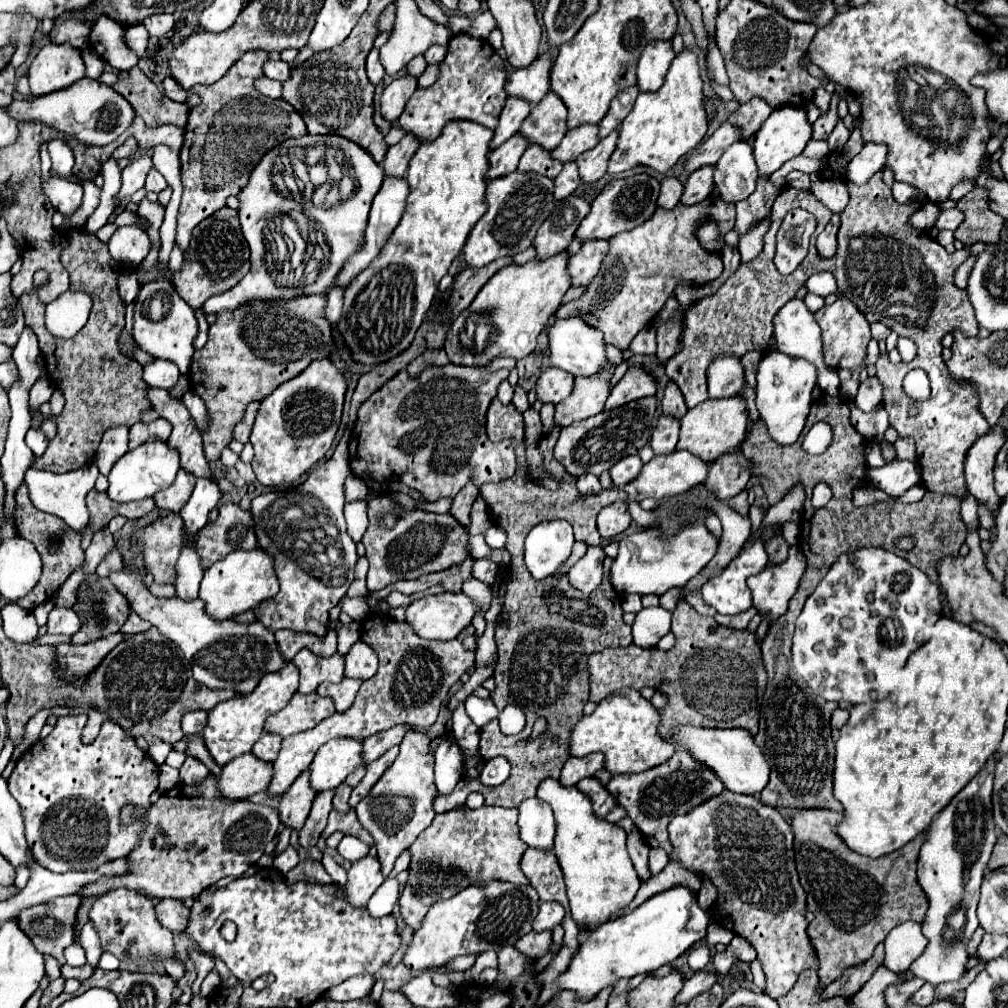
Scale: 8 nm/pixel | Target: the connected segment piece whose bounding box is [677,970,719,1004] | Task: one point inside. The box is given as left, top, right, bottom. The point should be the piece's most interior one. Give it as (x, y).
(701, 981)

